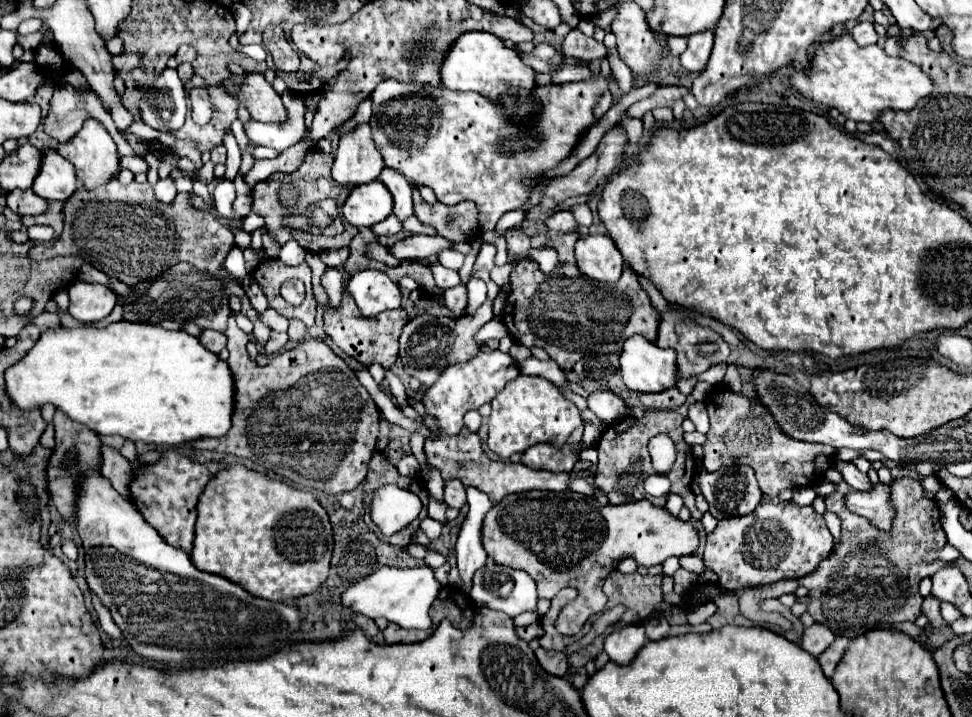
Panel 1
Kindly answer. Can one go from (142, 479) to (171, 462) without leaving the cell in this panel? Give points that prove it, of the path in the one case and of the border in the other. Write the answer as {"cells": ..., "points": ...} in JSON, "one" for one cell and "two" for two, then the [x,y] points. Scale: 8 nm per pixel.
{"cells":"one","points":[[146,475]]}

